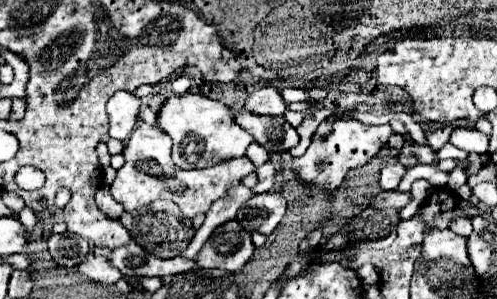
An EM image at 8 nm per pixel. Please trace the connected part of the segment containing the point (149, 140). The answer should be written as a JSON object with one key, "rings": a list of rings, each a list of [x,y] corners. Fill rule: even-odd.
{"rings":[[[142,123],[132,131],[132,137],[124,149],[126,163],[122,169],[118,169],[116,179],[110,185],[110,193],[118,203],[124,205],[126,211],[134,211],[156,199],[170,199],[182,209],[188,219],[192,219],[198,213],[206,213],[216,199],[224,197],[230,187],[240,185],[242,177],[254,171],[254,165],[248,157],[230,159],[226,163],[216,163],[214,167],[198,171],[182,171],[172,163],[170,147],[172,139],[160,127]]]}

